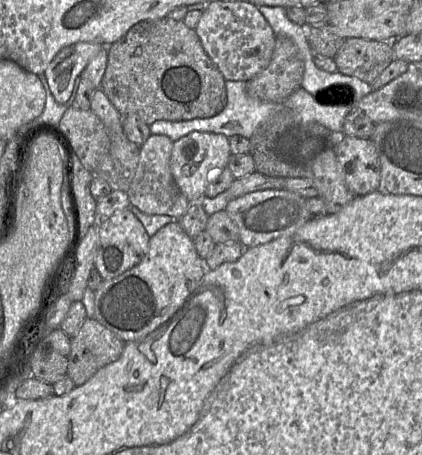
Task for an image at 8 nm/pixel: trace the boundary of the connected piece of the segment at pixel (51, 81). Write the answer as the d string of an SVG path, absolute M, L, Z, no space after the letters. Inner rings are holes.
M78 42L62 48L50 62L44 74L50 91L59 104L70 99L77 79L90 60L104 47L103 44Z

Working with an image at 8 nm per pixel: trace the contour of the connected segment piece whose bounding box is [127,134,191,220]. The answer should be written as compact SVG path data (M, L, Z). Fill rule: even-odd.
M151 134L140 147L139 162L127 195L130 203L147 215L168 215L174 220L181 218L191 202L177 186L170 169L173 141L165 135Z

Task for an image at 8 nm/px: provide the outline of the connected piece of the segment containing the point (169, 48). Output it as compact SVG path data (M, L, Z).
M170 18L135 24L117 42L107 47L108 58L100 88L121 116L137 116L150 126L155 121L188 121L213 117L227 104L225 78L206 54L195 30Z

